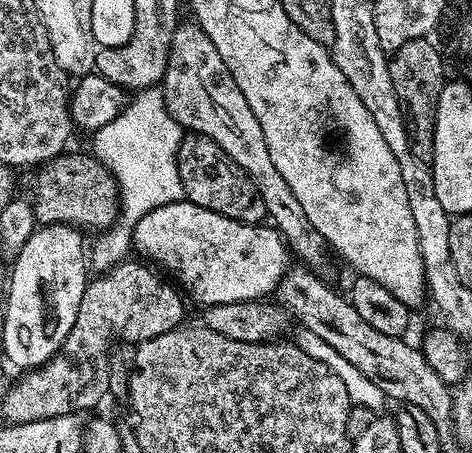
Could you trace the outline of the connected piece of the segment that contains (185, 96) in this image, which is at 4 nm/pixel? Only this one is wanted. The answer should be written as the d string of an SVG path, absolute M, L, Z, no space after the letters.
M180 22L173 33L161 90L167 111L184 132L209 137L251 178L261 201L265 201L267 219L281 234L290 254L300 264L319 269L329 256L327 242L321 233L317 233L313 221L309 221L301 201L293 197L293 189L289 189L285 177L277 173L277 165L273 165L273 157L269 157L269 148L265 145L265 133L261 133L261 125L257 117L253 117L253 109L249 109L245 93L237 89L237 81L233 81L233 73L225 69L225 61L221 61L217 45L209 41L198 23Z

